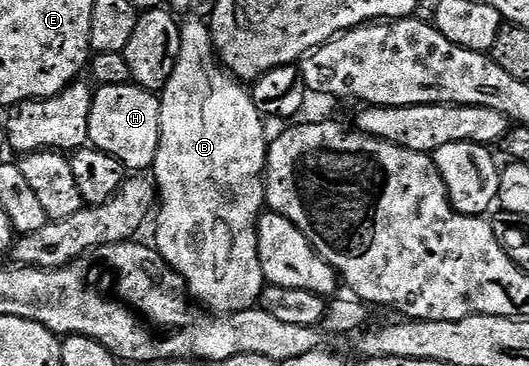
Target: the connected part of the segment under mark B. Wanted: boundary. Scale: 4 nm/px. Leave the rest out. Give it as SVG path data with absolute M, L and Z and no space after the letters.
M190 18L181 25L180 58L176 58L176 66L172 70L172 78L160 93L160 146L156 150L156 158L152 169L152 179L158 190L160 211L157 213L158 225L154 228L153 247L157 248L171 268L186 279L186 291L203 309L215 314L233 314L255 307L262 299L262 289L266 287L266 279L260 270L260 254L258 253L258 218L264 211L266 203L266 153L268 151L268 135L264 118L256 110L254 99L249 91L235 77L226 71L214 54L214 43L210 37L210 25L205 19Z

